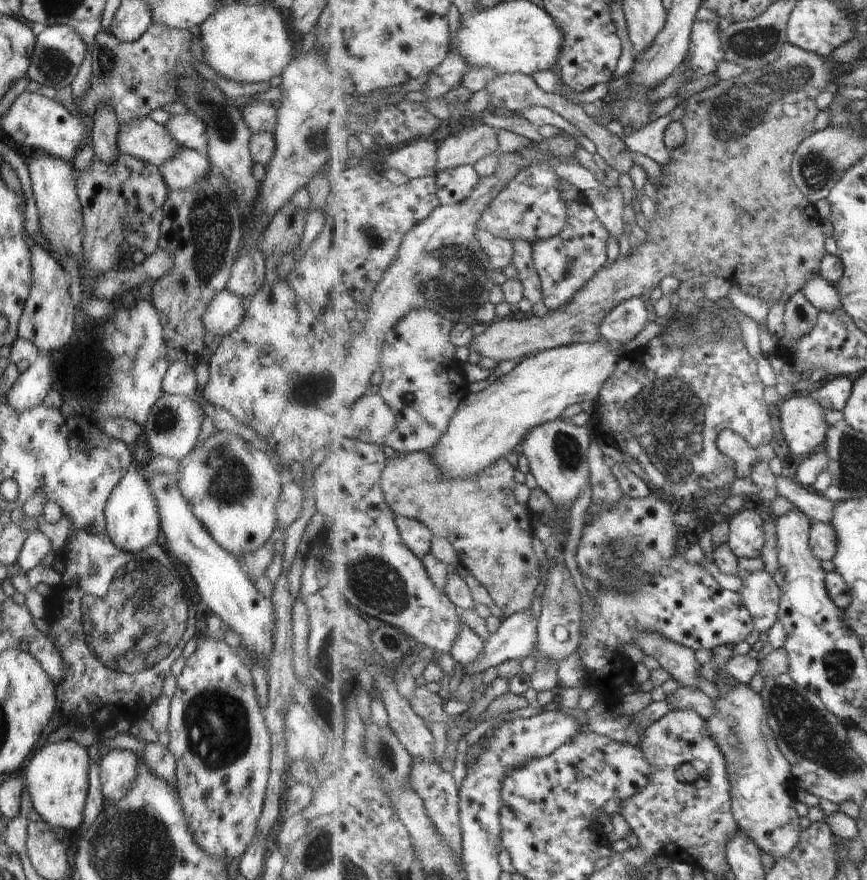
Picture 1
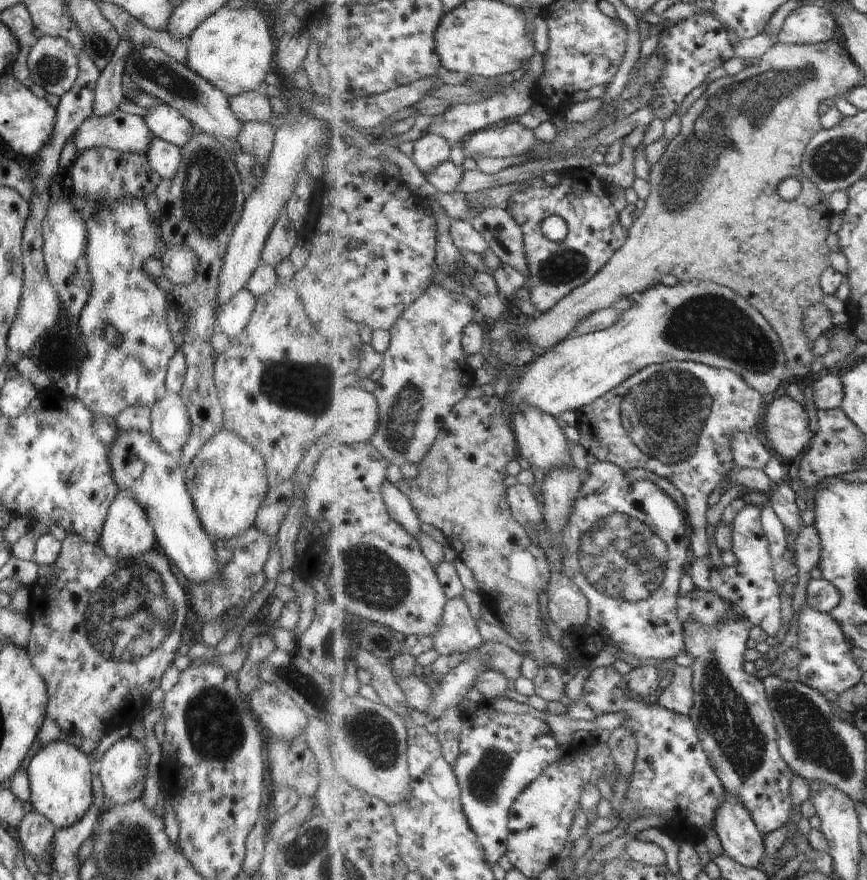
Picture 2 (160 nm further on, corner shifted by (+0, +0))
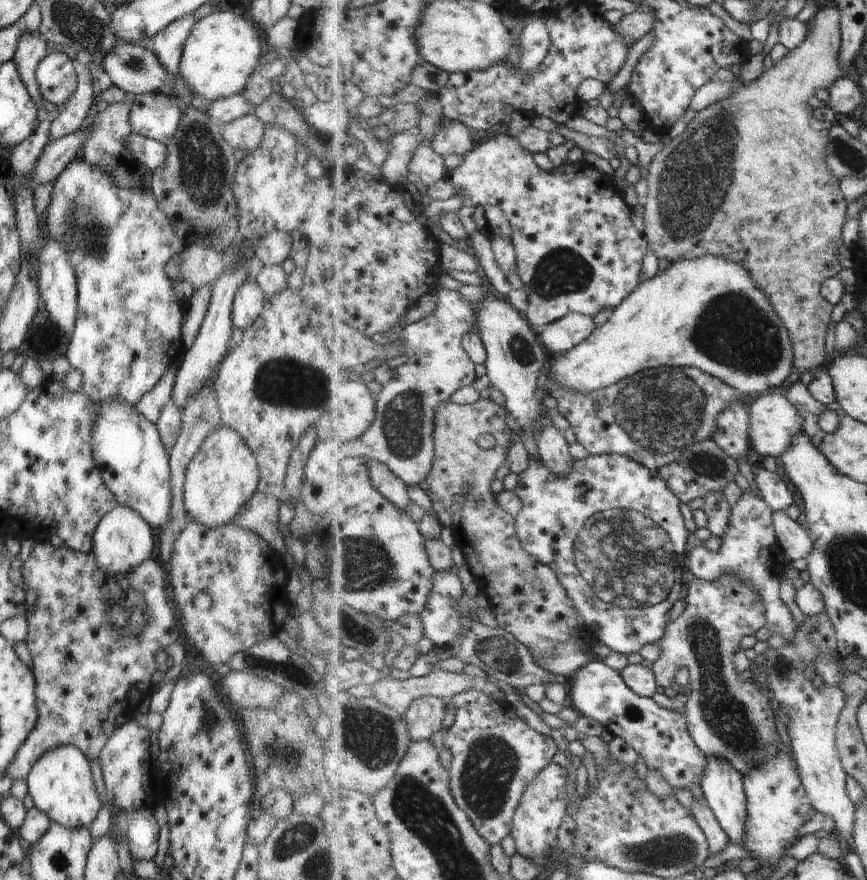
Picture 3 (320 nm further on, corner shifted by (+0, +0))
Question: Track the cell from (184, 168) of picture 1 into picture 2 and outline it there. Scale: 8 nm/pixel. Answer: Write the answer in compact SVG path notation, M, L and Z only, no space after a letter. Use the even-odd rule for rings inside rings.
M153 137L147 144L146 157L150 167L161 179L166 179L175 172L180 159L180 148Z

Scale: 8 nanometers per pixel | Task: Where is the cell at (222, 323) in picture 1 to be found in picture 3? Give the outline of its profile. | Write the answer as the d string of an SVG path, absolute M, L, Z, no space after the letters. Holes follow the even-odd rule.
M252 277L239 284L231 306L232 327L241 331L247 329L247 326L250 326L261 313L265 298Z

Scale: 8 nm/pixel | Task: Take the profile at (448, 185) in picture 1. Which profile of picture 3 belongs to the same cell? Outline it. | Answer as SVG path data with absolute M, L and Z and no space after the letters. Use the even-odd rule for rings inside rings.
M429 143L419 146L419 150L413 156L409 171L427 186L447 179L449 172L445 167L445 160L429 146Z

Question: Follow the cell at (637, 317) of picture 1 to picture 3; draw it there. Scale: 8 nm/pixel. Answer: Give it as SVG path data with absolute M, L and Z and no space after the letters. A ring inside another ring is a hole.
M571 313L559 321L547 324L545 328L539 325L535 330L539 330L538 336L542 344L554 357L585 343L594 334L597 325L593 322L593 317Z

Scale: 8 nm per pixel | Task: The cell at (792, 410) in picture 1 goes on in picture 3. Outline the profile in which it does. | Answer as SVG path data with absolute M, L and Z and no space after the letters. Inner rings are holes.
M782 391L779 394L777 392L773 392L773 394L763 393L746 407L751 422L751 446L755 446L757 453L764 458L767 456L774 459L780 458L791 450L791 446L795 444L799 434L804 433L805 419Z

